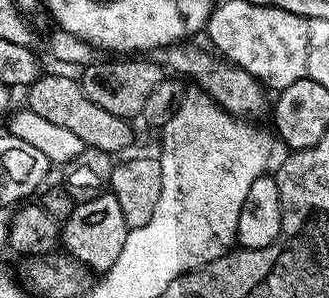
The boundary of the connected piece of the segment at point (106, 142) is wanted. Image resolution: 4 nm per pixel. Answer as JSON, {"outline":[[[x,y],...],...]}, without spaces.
{"outline":[[[44,73],[32,86],[26,87],[25,94],[26,109],[37,112],[37,116],[45,116],[45,120],[58,124],[68,132],[73,132],[83,141],[84,147],[119,156],[118,154],[135,138],[134,132],[131,131],[132,123],[121,116],[113,116],[113,112],[105,112],[105,108],[98,104],[93,104],[93,100],[85,96],[74,77]]]}

